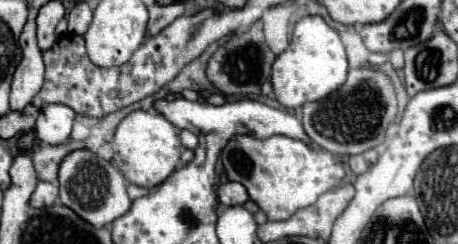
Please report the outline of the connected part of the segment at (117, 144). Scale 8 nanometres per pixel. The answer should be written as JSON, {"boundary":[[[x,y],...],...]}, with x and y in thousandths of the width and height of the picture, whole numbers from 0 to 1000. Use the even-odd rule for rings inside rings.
{"boundary":[[[314,451],[284,459],[253,525],[245,574],[245,615],[249,615],[245,664],[253,664],[258,697],[271,713],[271,730],[284,754],[332,779],[345,754],[354,754],[393,680],[397,615],[413,615],[393,582],[389,541],[393,533],[376,516],[358,475],[336,475]]]}

